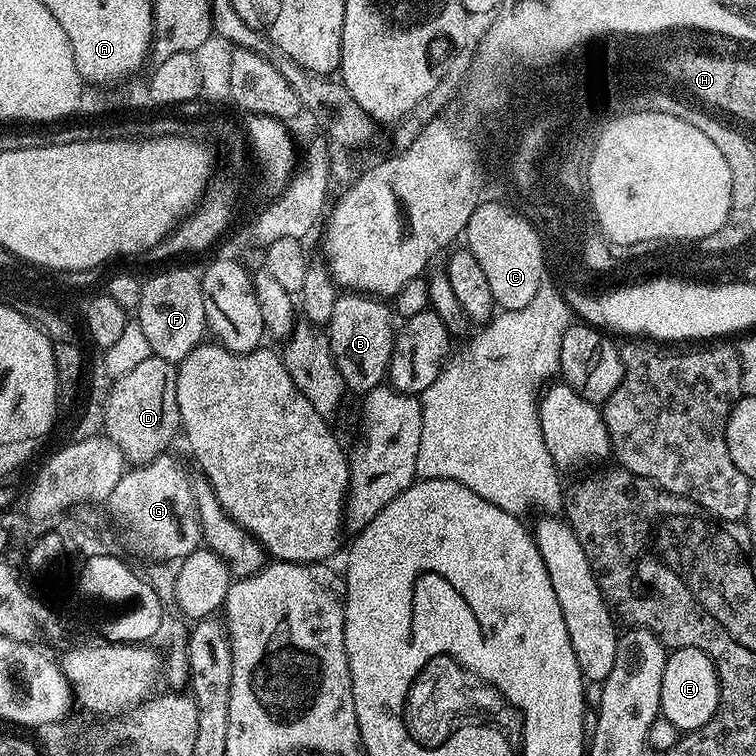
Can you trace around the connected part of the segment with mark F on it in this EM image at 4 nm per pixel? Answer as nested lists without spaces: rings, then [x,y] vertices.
[[[172,268],[169,272],[150,277],[148,281],[145,279],[140,286],[140,301],[134,309],[134,320],[146,333],[152,355],[179,365],[186,354],[205,339],[208,328],[200,276],[188,268]]]

